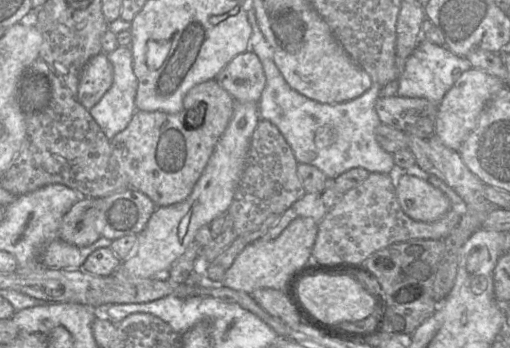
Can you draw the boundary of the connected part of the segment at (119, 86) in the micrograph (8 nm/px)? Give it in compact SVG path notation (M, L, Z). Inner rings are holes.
M119 46L107 56L113 65L113 84L89 111L107 138L111 140L126 129L137 111L135 100L138 79L134 73L130 47Z

